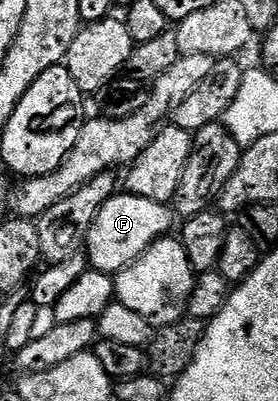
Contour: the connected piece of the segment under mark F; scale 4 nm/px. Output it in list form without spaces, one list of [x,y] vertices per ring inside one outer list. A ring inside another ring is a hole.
[[[129,191],[110,197],[108,203],[100,207],[86,236],[84,252],[89,268],[116,275],[124,267],[128,267],[150,244],[171,232],[170,224],[173,223],[175,214],[172,209],[170,214],[170,209],[169,204],[144,199]]]

